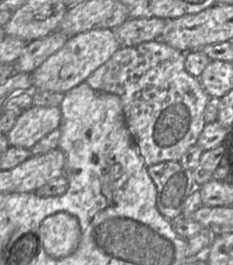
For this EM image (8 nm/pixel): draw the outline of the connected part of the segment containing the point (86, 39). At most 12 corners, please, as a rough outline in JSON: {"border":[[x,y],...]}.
{"border":[[113,29],[74,35],[32,72],[33,89],[66,93],[120,47]]}

